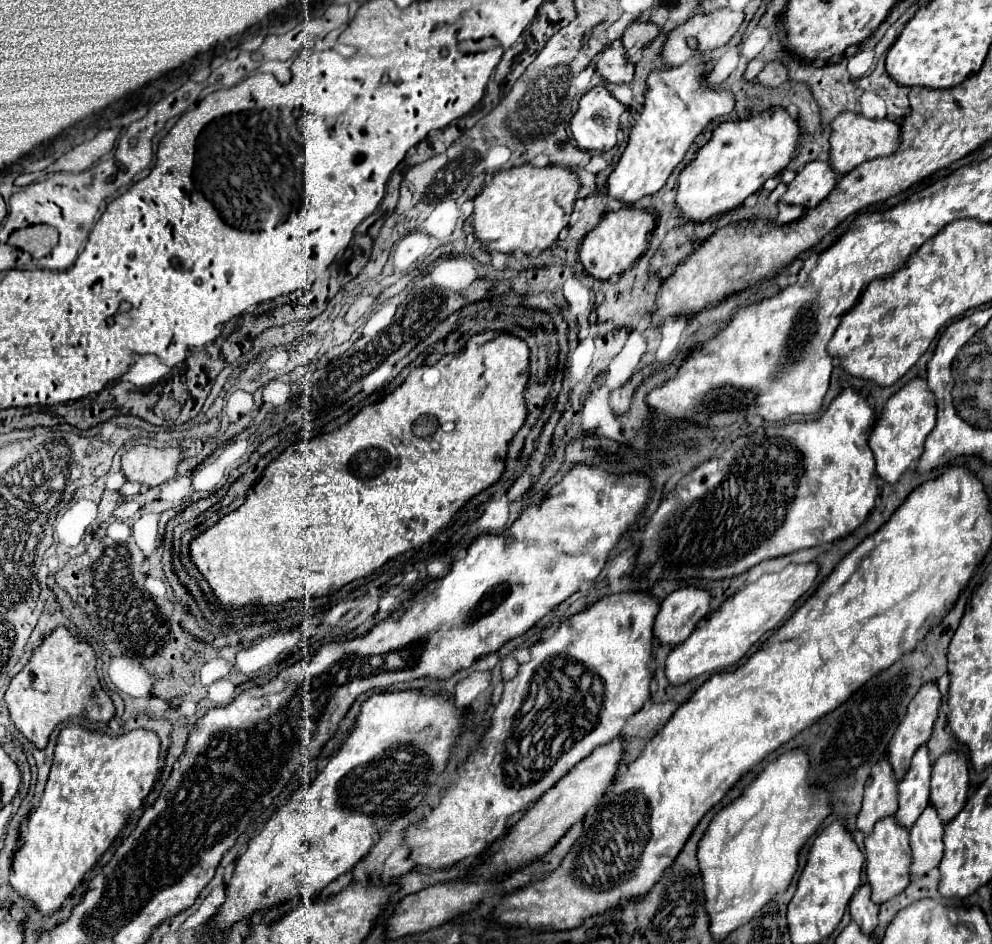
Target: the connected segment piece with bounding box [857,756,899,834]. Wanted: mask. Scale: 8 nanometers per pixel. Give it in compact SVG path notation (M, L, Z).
M879 760L875 768L871 770L871 776L865 784L865 796L863 806L857 816L857 828L863 834L869 834L873 830L873 824L883 818L891 816L897 810L897 778L893 774L893 768L887 760Z

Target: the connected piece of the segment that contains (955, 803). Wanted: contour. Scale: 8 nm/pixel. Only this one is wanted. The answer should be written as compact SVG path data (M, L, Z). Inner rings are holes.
M945 752L933 764L931 804L935 804L943 822L961 812L969 790L969 768L965 752Z

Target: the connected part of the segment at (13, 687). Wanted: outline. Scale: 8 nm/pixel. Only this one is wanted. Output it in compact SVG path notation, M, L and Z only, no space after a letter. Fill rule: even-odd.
M63 626L55 628L33 652L27 666L11 680L3 702L7 704L11 722L15 728L33 742L35 748L43 750L47 746L49 734L61 722L71 718L91 714L95 710L93 722L107 724L115 716L115 704L105 694L95 672L95 652L93 648L71 636ZM97 706L97 708L91 708Z

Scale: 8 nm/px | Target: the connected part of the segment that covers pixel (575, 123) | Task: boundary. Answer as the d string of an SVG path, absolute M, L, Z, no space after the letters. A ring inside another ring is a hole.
M595 86L581 100L569 122L577 146L587 152L607 152L617 144L619 116L625 106L617 102L603 86Z

